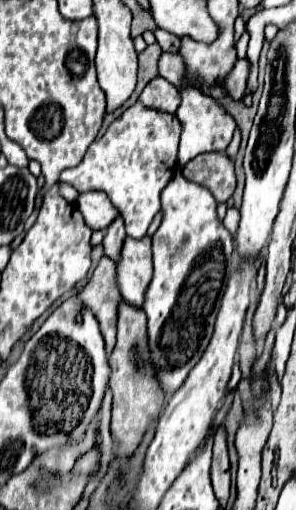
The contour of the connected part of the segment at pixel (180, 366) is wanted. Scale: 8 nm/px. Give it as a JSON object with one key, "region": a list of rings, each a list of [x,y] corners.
{"region":[[[180,172],[162,192],[162,224],[152,236],[154,278],[146,292],[148,338],[164,392],[174,394],[202,358],[214,330],[224,286],[232,274],[232,234],[216,216],[218,202],[208,188],[188,182]]]}

